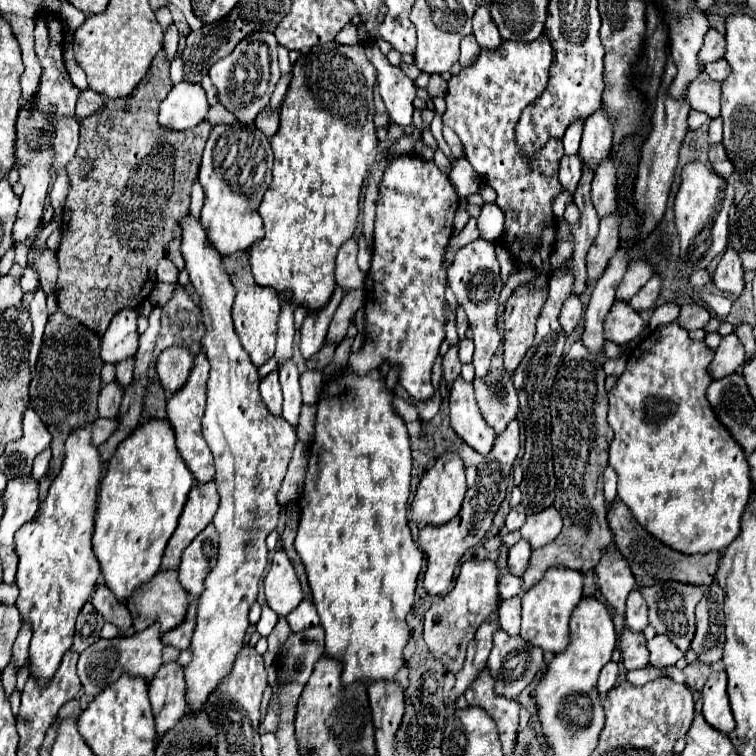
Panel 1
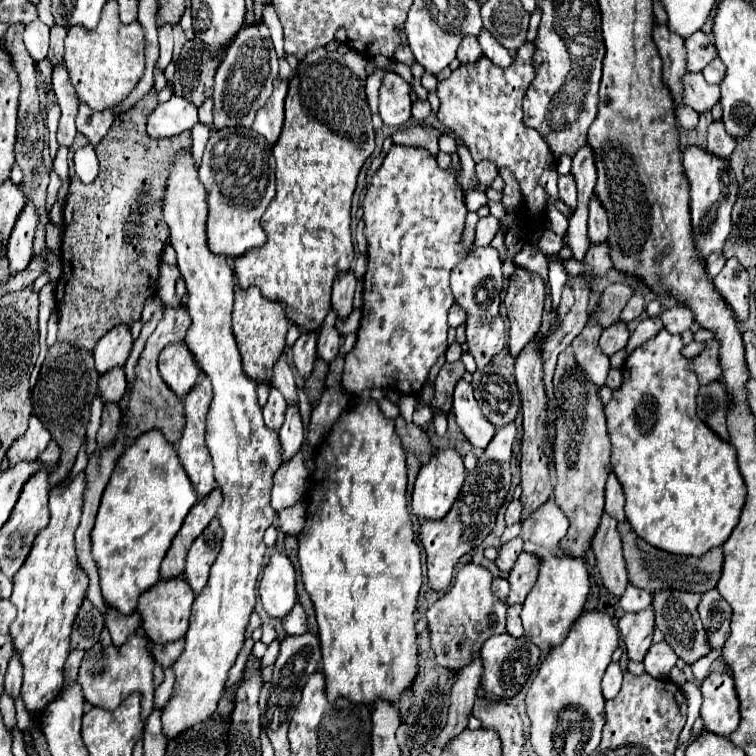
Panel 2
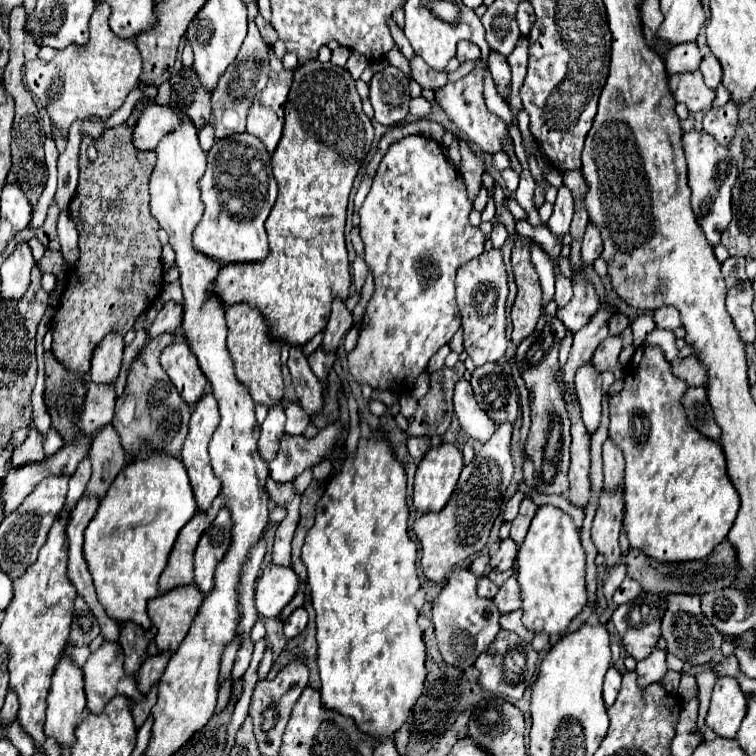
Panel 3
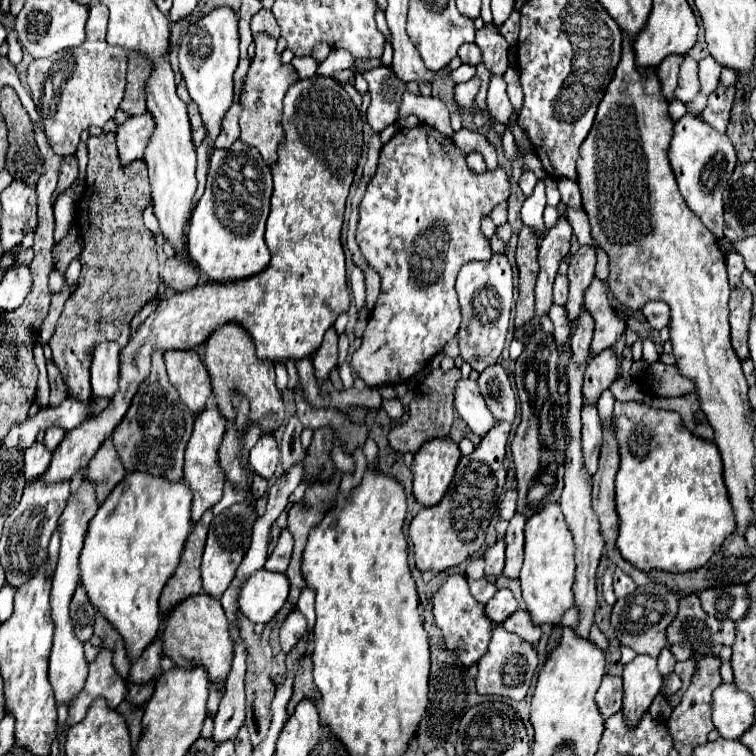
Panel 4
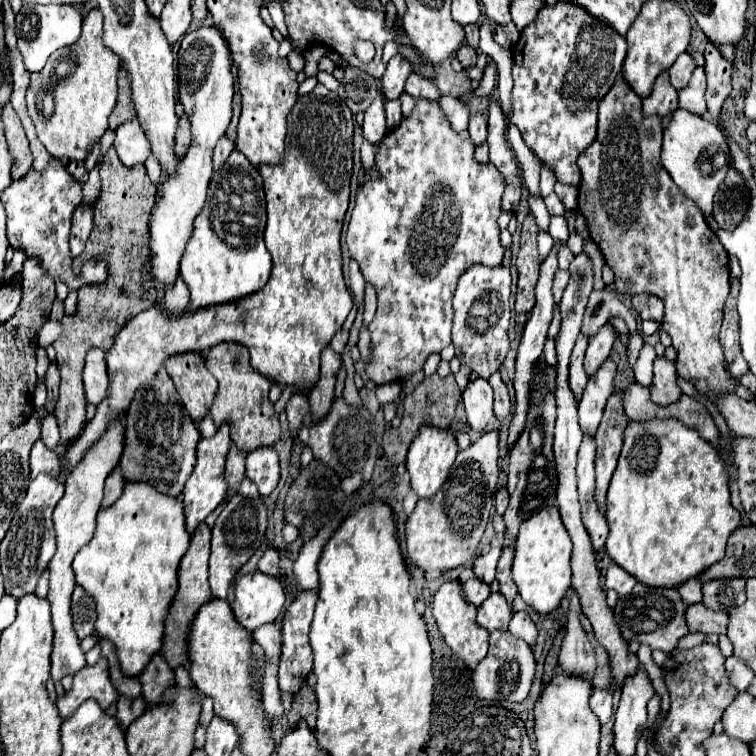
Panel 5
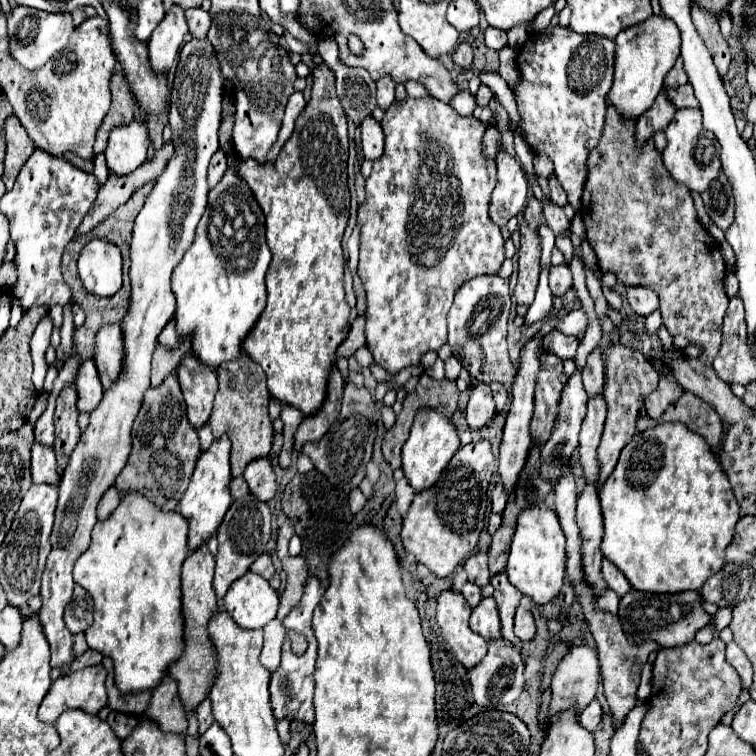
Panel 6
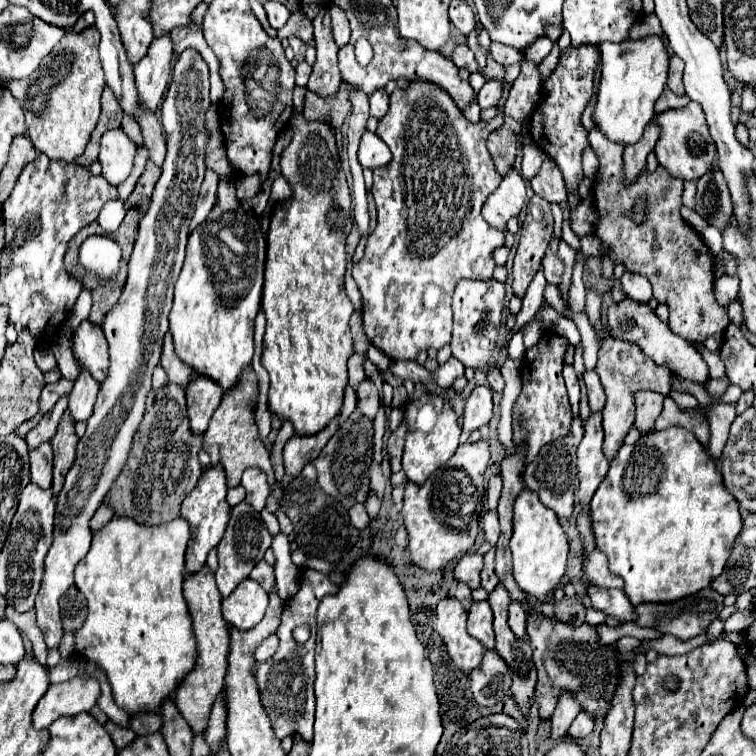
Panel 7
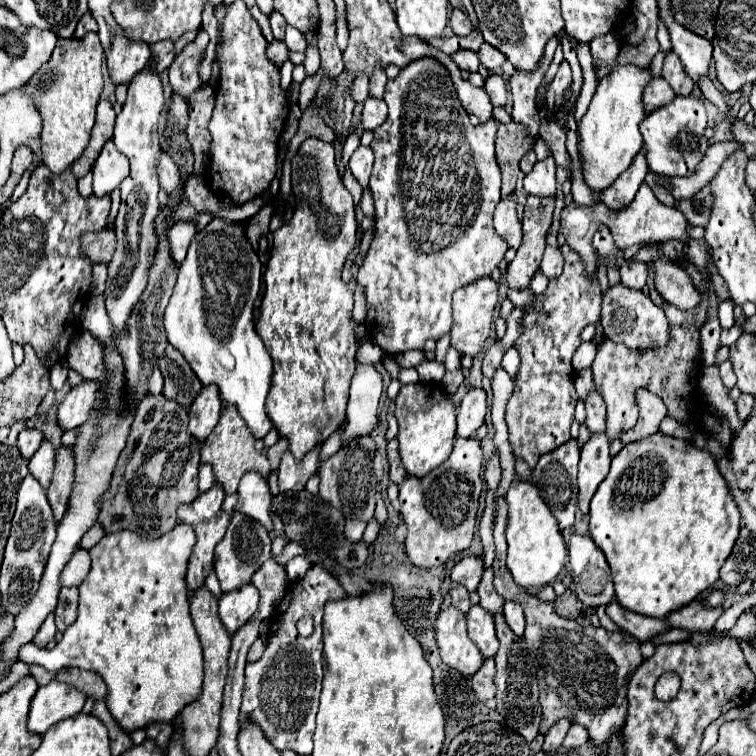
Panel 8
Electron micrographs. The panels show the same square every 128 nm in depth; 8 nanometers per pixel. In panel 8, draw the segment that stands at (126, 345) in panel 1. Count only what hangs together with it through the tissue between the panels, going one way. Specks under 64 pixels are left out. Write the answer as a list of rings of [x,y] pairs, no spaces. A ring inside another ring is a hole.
[[[82,380],[78,386],[70,388],[62,404],[58,406],[58,422],[62,430],[72,430],[88,420],[88,414],[98,398],[100,382]]]

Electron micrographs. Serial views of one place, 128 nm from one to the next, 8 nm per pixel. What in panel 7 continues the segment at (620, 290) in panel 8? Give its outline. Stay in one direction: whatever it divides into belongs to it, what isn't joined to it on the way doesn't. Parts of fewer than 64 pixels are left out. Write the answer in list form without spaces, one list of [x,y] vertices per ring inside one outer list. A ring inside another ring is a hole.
[[[622,300],[620,304],[612,304],[608,308],[608,324],[610,324],[610,336],[634,342],[646,356],[650,356],[656,364],[666,366],[672,374],[698,384],[706,384],[710,380],[708,364],[704,362],[702,354],[690,342],[676,338],[670,332],[668,324],[660,322],[658,316],[646,304],[634,304],[634,300]]]

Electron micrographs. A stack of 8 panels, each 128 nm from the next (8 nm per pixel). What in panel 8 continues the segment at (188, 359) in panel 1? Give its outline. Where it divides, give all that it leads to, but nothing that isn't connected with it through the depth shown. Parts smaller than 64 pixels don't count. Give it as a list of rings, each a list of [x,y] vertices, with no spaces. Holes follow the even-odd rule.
[[[214,384],[204,386],[190,406],[188,432],[196,440],[206,440],[220,418],[220,410],[222,410],[222,400],[218,388]]]

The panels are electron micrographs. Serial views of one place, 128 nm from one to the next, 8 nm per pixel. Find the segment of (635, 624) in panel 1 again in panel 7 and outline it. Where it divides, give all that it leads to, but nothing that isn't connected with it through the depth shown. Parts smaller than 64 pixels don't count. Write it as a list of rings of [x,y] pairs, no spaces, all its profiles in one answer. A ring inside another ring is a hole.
[[[594,550],[586,562],[586,576],[600,588],[624,588],[624,580],[608,570],[608,560],[600,550]]]

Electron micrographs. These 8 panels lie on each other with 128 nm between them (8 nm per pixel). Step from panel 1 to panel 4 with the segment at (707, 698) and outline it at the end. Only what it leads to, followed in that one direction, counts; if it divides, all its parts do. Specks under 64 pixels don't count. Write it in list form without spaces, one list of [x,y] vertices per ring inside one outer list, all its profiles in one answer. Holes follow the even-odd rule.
[[[722,682],[712,694],[712,724],[722,738],[738,740],[754,724],[754,704],[736,684]]]

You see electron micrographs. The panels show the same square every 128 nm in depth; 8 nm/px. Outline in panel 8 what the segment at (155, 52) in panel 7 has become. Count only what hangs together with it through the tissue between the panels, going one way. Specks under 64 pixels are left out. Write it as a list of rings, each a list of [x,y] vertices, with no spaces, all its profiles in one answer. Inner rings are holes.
[[[146,64],[130,82],[128,86],[128,98],[126,104],[122,106],[122,112],[116,118],[116,128],[114,128],[114,144],[120,148],[124,156],[130,160],[130,174],[128,178],[120,184],[122,192],[122,204],[114,222],[116,234],[118,234],[118,246],[114,252],[114,258],[108,266],[108,280],[106,280],[106,308],[110,312],[110,320],[118,330],[124,328],[128,320],[130,308],[134,308],[136,300],[140,298],[144,284],[146,284],[146,274],[148,274],[148,264],[150,256],[154,252],[154,228],[152,220],[156,218],[156,212],[160,208],[158,202],[158,180],[156,180],[156,152],[160,152],[160,142],[158,142],[158,118],[164,108],[164,92],[162,92],[162,80],[160,74],[156,72],[156,64]]]

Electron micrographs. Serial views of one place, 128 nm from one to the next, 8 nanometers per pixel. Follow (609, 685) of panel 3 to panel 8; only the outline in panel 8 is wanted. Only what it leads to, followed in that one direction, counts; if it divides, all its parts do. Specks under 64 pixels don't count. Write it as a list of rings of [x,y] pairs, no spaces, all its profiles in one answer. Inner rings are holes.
[[[572,724],[570,726],[570,730],[568,730],[568,734],[566,734],[566,738],[564,738],[564,748],[566,750],[572,750],[572,748],[580,748],[582,744],[586,744],[588,742],[588,732],[586,732],[586,728],[584,726],[580,726],[580,724]]]

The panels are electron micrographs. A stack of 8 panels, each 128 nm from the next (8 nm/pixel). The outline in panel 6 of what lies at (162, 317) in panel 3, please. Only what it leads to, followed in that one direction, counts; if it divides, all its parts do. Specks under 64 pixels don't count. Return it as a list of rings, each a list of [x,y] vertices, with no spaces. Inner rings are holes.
[[[320,64],[314,72],[314,86],[312,86],[312,96],[310,102],[306,104],[306,108],[300,112],[300,118],[296,118],[296,126],[292,136],[286,140],[286,144],[282,146],[278,158],[272,164],[260,164],[252,158],[242,160],[240,162],[240,174],[244,176],[244,180],[248,180],[250,188],[256,192],[256,200],[262,204],[264,216],[266,216],[266,242],[270,252],[272,253],[272,260],[268,268],[268,276],[266,276],[266,286],[268,286],[268,302],[264,312],[258,316],[254,328],[248,332],[248,336],[242,342],[244,352],[262,366],[262,370],[268,376],[268,390],[272,394],[272,398],[280,400],[282,404],[290,404],[296,406],[298,410],[302,410],[306,416],[308,412],[316,412],[316,408],[320,408],[320,400],[324,400],[324,388],[328,382],[328,368],[332,366],[336,348],[344,342],[346,334],[348,334],[348,314],[350,314],[350,306],[346,302],[346,294],[344,294],[344,254],[342,254],[342,234],[344,228],[348,224],[348,216],[350,216],[350,192],[348,192],[348,174],[346,174],[346,162],[348,162],[348,120],[346,114],[340,106],[340,100],[336,96],[334,90],[334,76],[330,72],[330,68],[326,64]],[[110,324],[100,328],[100,334],[96,334],[96,350],[94,350],[94,362],[100,372],[100,382],[108,390],[122,372],[122,358],[124,358],[124,334],[122,324]],[[182,338],[176,348],[164,348],[156,342],[151,361],[151,387],[158,386],[172,370],[176,370],[182,356],[186,356],[188,352],[192,352],[192,338]]]

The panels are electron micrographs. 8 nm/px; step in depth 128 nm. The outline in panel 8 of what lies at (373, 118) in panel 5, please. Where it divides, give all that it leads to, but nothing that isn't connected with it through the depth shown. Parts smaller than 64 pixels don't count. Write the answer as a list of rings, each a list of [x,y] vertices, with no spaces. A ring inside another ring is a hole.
[[[358,146],[348,164],[350,164],[350,170],[352,170],[354,178],[362,186],[366,186],[368,178],[370,178],[370,172],[372,172],[372,166],[374,166],[374,152],[372,152],[372,148],[370,146]]]

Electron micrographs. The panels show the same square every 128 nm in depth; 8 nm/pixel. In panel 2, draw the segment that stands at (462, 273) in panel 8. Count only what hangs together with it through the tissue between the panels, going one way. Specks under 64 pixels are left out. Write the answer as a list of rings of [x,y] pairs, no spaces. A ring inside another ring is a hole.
[[[394,144],[382,166],[376,170],[364,198],[364,220],[368,240],[368,270],[364,274],[364,304],[358,328],[358,340],[350,354],[342,384],[350,394],[366,388],[396,388],[404,394],[418,394],[428,380],[428,372],[436,358],[446,352],[448,342],[448,310],[454,304],[450,290],[450,270],[468,250],[460,246],[460,234],[466,220],[464,190],[456,182],[452,170],[440,170],[436,158],[414,146]]]

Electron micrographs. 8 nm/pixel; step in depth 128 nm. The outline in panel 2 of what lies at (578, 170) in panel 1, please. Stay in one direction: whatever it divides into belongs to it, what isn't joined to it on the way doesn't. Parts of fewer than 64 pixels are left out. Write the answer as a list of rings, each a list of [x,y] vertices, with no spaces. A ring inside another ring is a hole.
[[[572,174],[558,176],[558,188],[560,188],[560,200],[568,204],[570,208],[576,208],[576,180]]]

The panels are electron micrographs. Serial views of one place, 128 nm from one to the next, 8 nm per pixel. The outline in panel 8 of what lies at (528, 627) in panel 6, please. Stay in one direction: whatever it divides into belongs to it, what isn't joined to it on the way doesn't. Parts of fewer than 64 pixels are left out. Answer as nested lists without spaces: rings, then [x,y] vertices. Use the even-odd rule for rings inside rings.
[[[506,602],[504,604],[504,616],[506,616],[506,622],[512,628],[512,632],[516,636],[522,636],[524,634],[524,612],[522,612],[522,606],[518,602]]]

